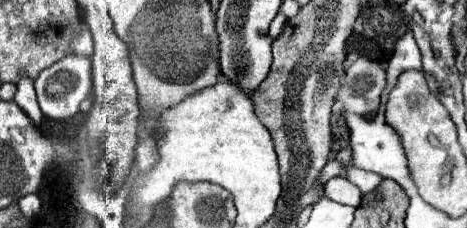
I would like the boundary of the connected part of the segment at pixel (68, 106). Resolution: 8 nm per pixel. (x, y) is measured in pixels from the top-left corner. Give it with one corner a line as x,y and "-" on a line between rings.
71,54
65,56
63,60
55,62
47,70
43,70
35,78
35,92
37,92
37,102
45,118
49,120
69,120
79,112
79,104
89,96
93,86
93,74
91,74
91,58
81,56
81,54

